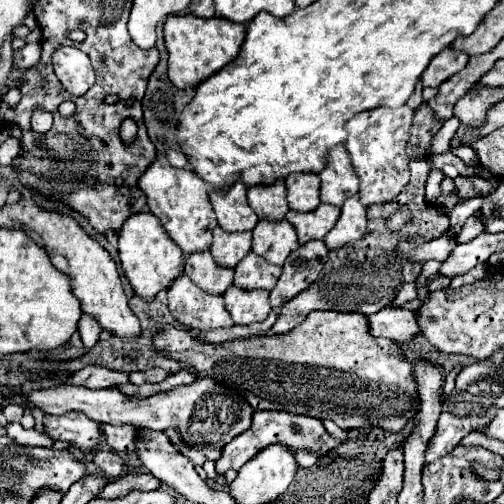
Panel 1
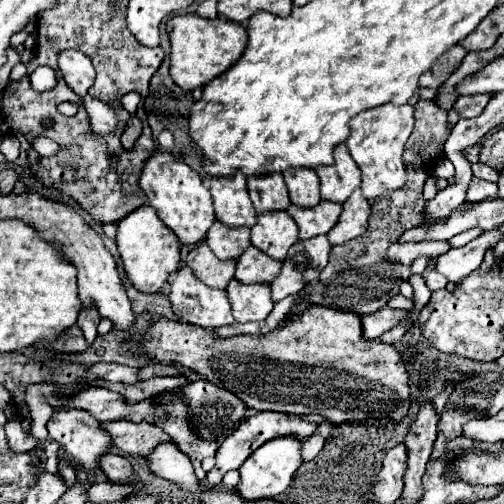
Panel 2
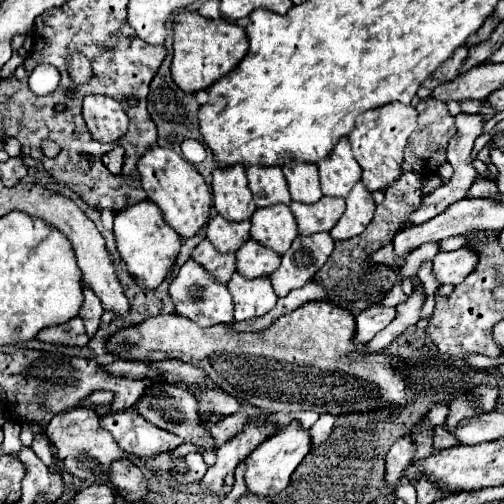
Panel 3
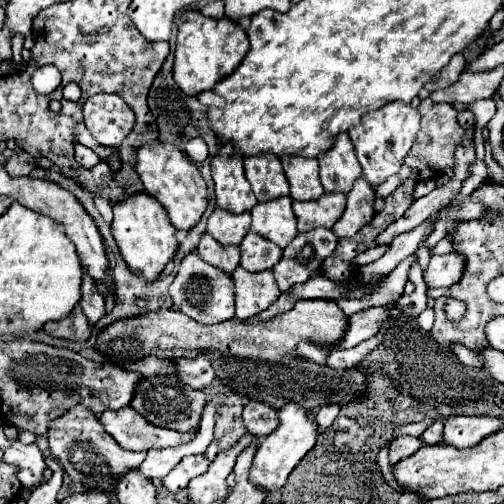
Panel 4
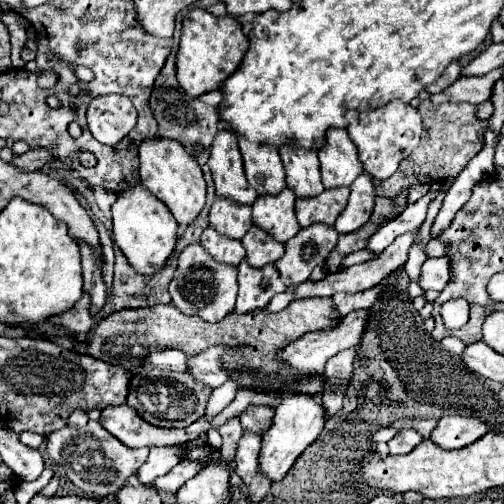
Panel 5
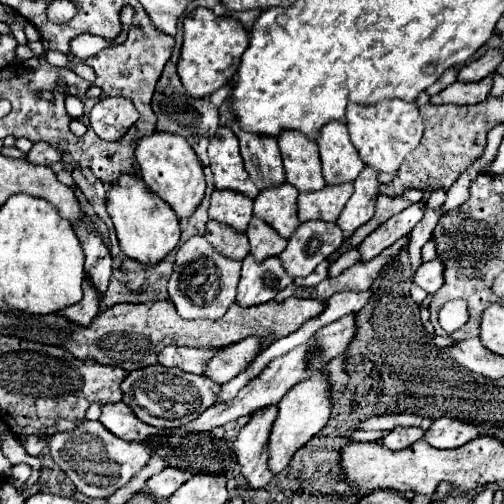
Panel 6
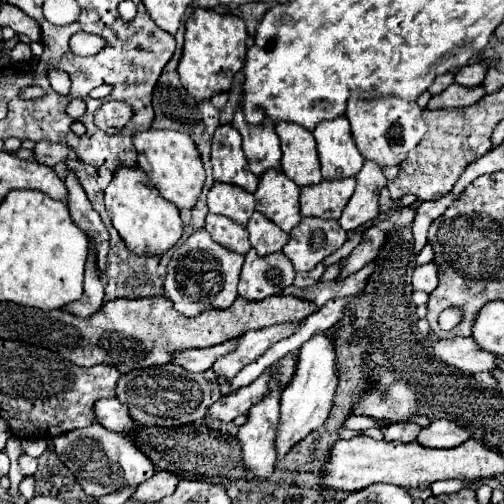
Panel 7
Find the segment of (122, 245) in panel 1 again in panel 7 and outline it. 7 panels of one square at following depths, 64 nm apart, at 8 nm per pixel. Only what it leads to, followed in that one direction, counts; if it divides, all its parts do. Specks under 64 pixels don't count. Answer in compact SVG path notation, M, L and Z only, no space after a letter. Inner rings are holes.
M120 168L114 174L104 196L106 196L106 210L120 238L126 242L128 252L136 252L142 256L164 254L180 240L184 224L178 208L158 196L156 188L152 188L148 176L140 168Z

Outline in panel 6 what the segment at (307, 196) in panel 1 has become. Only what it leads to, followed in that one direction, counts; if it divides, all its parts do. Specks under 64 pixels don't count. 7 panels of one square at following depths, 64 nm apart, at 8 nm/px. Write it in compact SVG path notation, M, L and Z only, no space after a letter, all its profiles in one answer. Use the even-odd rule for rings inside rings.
M286 130L278 138L278 146L282 152L288 184L292 184L298 192L316 192L326 186L316 144L312 144L300 132Z

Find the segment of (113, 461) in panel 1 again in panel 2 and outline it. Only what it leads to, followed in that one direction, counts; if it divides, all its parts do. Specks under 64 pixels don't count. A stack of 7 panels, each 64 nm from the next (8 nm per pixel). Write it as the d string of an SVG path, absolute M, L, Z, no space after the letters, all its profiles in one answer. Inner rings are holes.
M118 454L104 456L104 460L100 460L100 468L108 476L110 482L128 482L134 478L134 470L130 462Z

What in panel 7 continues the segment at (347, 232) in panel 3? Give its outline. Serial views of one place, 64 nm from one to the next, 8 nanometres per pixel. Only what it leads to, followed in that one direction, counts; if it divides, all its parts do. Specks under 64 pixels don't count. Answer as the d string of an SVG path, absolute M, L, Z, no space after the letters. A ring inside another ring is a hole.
M364 162L364 168L356 176L356 190L348 200L338 224L352 232L358 226L374 220L378 216L378 194L386 186L386 176L382 168L374 162Z

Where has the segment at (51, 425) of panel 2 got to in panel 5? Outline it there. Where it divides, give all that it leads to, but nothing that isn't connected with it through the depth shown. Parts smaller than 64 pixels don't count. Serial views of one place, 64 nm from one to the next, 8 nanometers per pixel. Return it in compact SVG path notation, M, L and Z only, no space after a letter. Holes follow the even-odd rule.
M76 410L62 430L56 430L52 436L48 436L48 454L66 472L74 486L84 490L88 496L104 498L108 494L116 494L126 478L136 474L136 470L148 458L148 448L132 450L124 446L118 438L108 434L100 422L94 422L86 412Z

